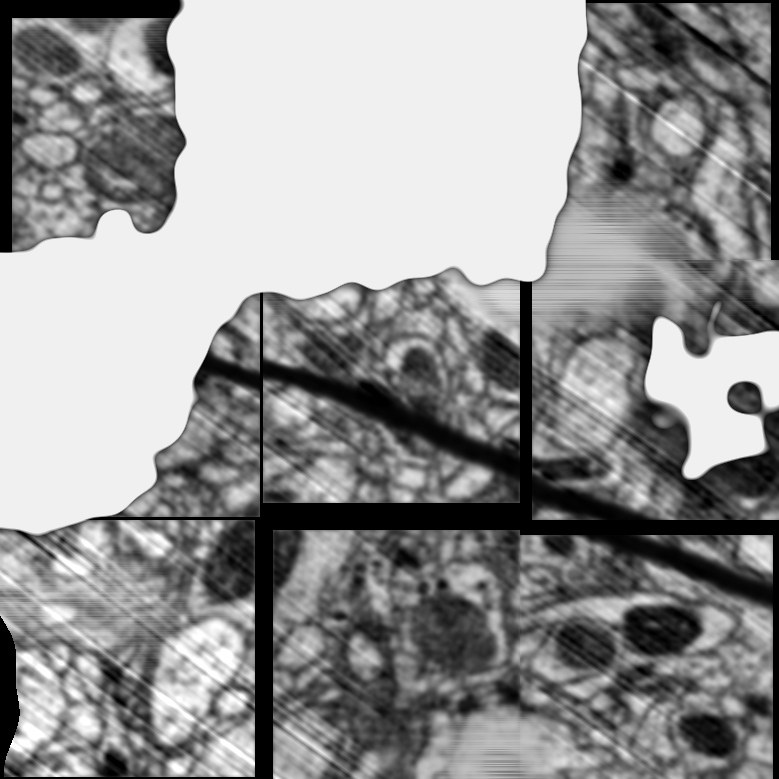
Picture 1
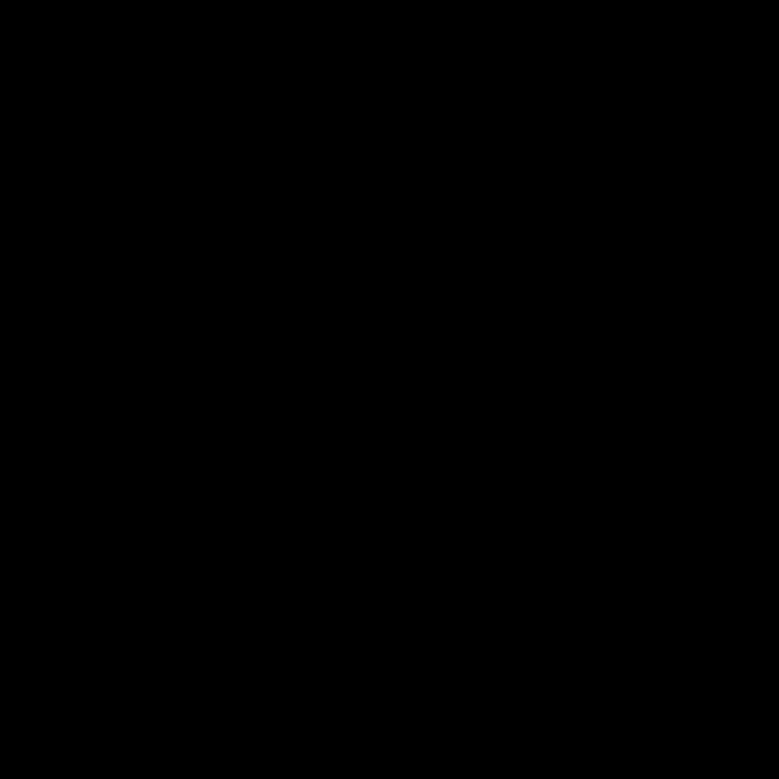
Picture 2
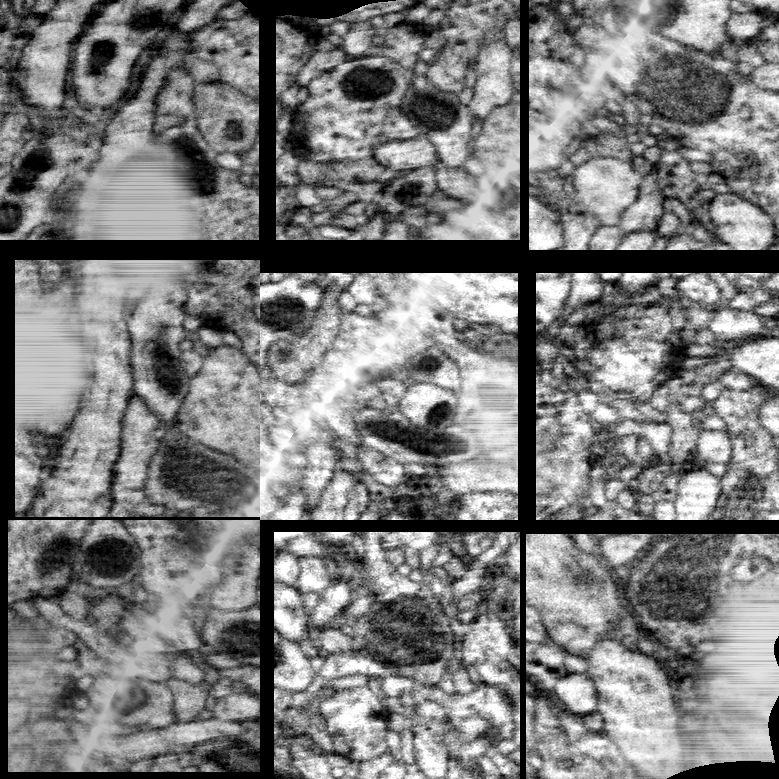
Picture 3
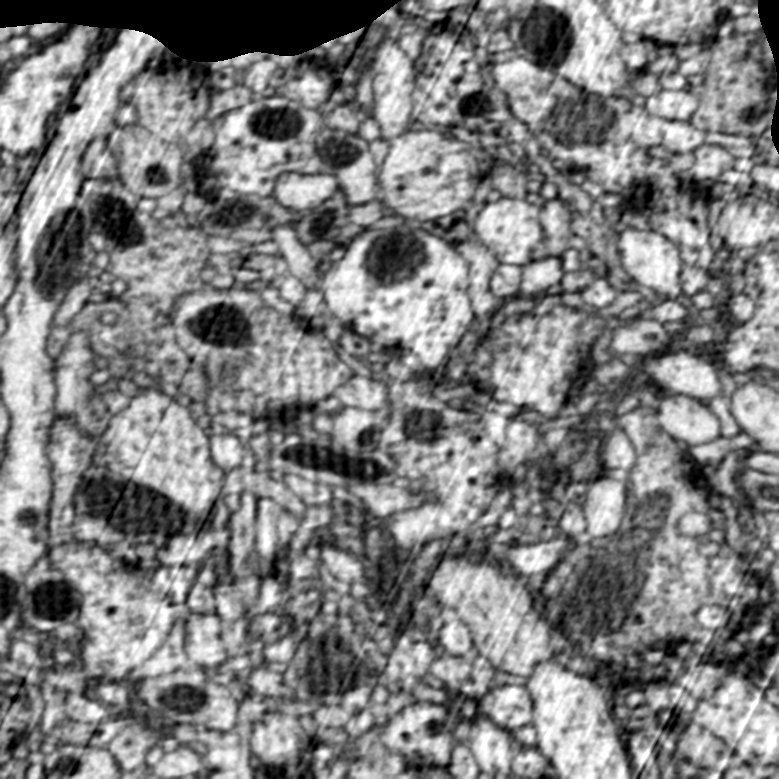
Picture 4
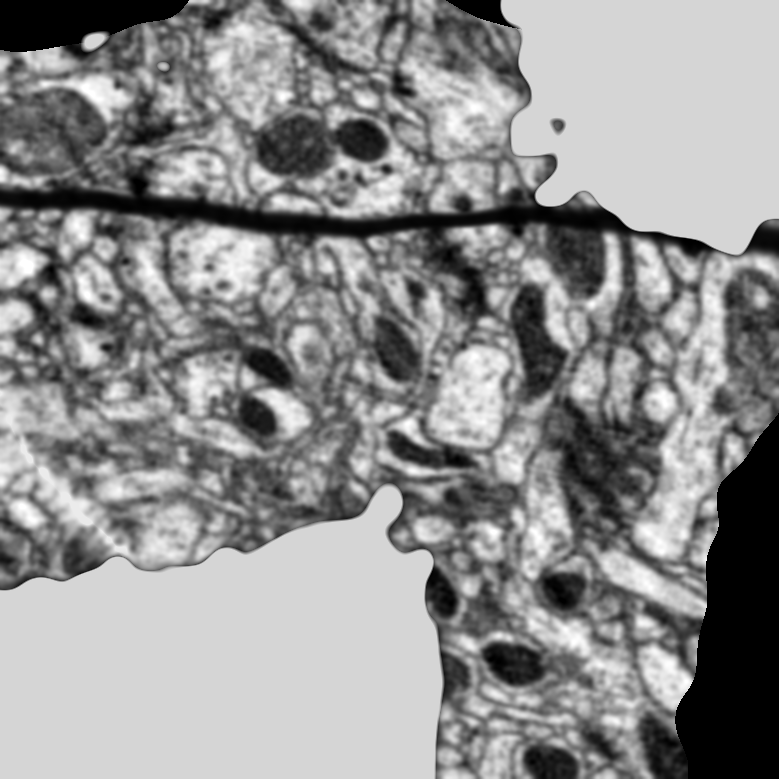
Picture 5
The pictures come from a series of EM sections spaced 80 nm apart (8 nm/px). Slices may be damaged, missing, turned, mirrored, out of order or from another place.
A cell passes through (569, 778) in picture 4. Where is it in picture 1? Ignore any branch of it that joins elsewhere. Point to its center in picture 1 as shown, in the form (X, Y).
(193, 665)

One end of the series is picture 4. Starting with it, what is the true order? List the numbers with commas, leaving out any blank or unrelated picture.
4, 3, 5, 1

